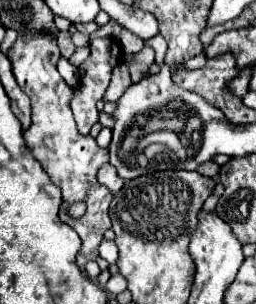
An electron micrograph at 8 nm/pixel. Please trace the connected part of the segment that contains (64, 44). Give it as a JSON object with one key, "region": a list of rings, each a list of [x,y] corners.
{"region":[[[60,31],[58,33],[58,47],[60,47],[60,55],[64,59],[70,59],[70,55],[74,53],[74,43],[72,43],[68,31]]]}

